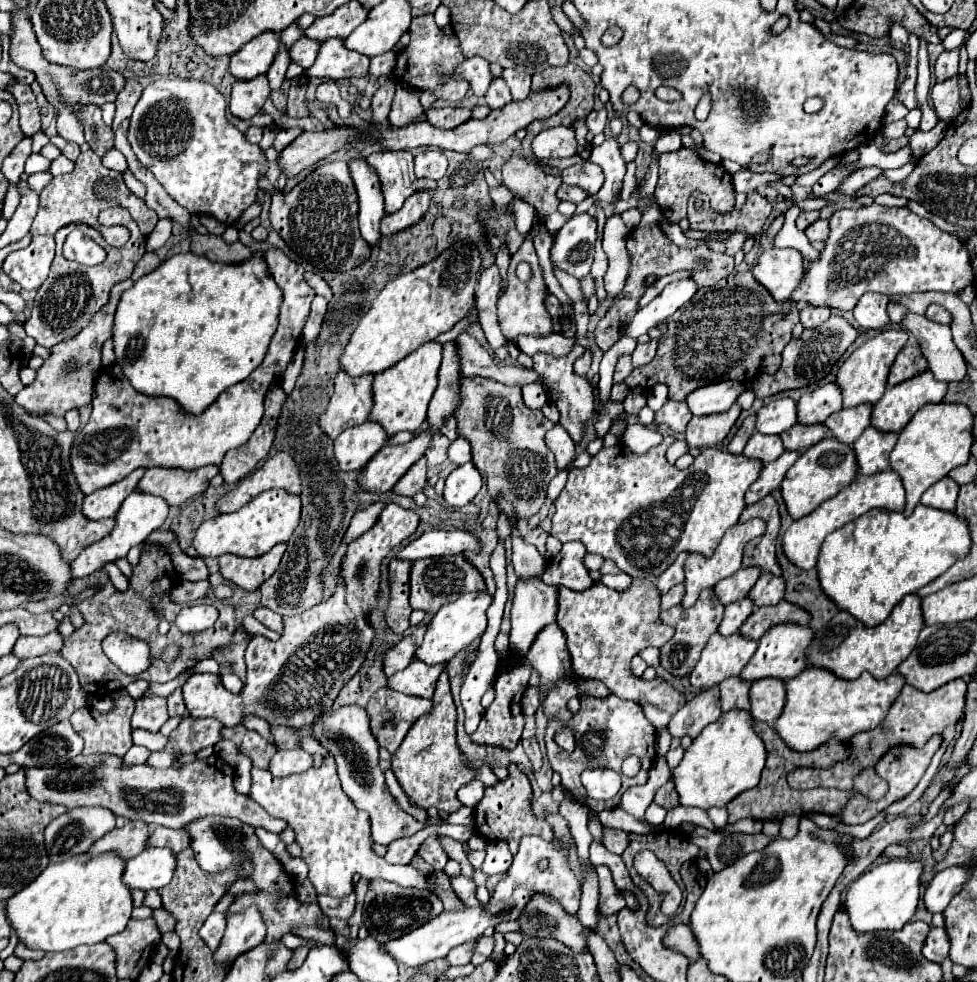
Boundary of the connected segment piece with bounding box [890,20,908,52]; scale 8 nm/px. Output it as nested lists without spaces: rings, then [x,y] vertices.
[[[890,20],[890,38],[900,40],[906,46],[904,52],[908,52],[908,32],[906,32],[906,28],[902,24],[898,24],[894,20]]]

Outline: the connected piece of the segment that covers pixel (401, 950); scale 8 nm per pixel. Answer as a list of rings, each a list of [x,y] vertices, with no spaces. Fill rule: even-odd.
[[[548,814],[546,820],[552,820],[554,836],[558,840],[562,840],[562,850],[556,850],[552,846],[552,842],[544,842],[540,838],[528,838],[528,836],[522,838],[518,854],[514,856],[514,862],[512,862],[506,878],[498,882],[496,892],[494,892],[494,896],[490,898],[490,902],[486,906],[482,906],[482,908],[464,908],[464,910],[458,910],[458,912],[446,912],[444,910],[440,916],[436,916],[428,924],[412,930],[410,934],[404,934],[396,940],[390,940],[388,944],[382,944],[382,948],[396,962],[402,962],[406,966],[422,966],[430,960],[444,958],[454,946],[460,946],[468,940],[478,938],[488,926],[496,926],[498,922],[504,922],[504,920],[516,920],[520,916],[522,908],[526,906],[526,902],[530,900],[532,892],[550,894],[550,896],[554,896],[562,902],[566,912],[576,914],[578,904],[580,904],[580,884],[578,884],[574,872],[568,868],[568,862],[566,862],[566,852],[568,852],[570,842],[572,842],[568,822],[560,814]],[[542,858],[550,860],[550,868],[544,870],[544,872],[540,872],[540,868],[538,868],[538,862]]]

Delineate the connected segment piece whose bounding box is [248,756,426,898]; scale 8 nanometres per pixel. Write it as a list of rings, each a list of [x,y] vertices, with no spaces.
[[[332,756],[324,758],[320,768],[310,768],[304,774],[292,774],[286,778],[276,778],[268,770],[252,768],[252,788],[248,796],[252,796],[252,800],[256,800],[268,814],[284,818],[288,826],[294,828],[302,858],[310,870],[308,880],[318,894],[328,894],[332,898],[348,896],[353,891],[354,874],[368,880],[382,878],[400,886],[426,888],[426,876],[422,872],[412,866],[392,866],[372,852],[368,814],[356,810],[342,792]]]

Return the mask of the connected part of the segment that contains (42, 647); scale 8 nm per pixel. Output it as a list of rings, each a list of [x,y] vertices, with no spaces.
[[[54,630],[54,632],[48,632],[46,636],[20,636],[12,652],[24,660],[32,656],[42,656],[48,652],[60,652],[60,644],[64,644],[64,638],[58,630]]]

